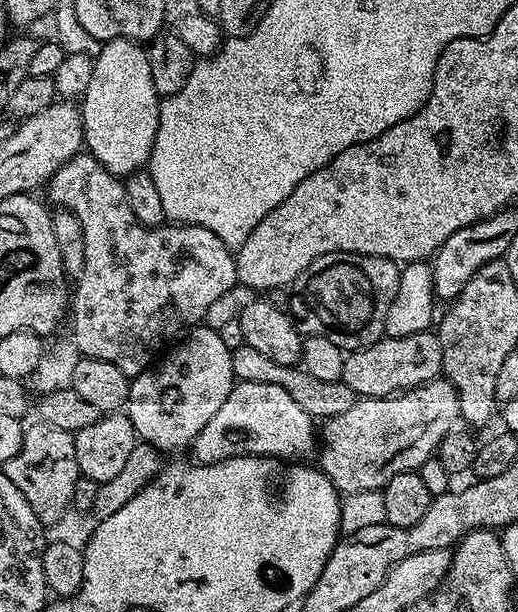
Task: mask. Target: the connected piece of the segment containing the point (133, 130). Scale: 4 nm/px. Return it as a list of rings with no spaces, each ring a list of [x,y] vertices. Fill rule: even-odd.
[[[118,38],[112,42],[104,42],[99,47],[98,54],[94,55],[93,72],[90,77],[89,86],[81,97],[81,109],[83,112],[83,145],[86,153],[93,155],[110,174],[116,176],[126,176],[134,174],[136,170],[144,169],[150,163],[153,152],[153,140],[157,136],[157,120],[159,119],[159,104],[161,96],[157,88],[153,88],[153,76],[149,72],[149,56],[146,49],[140,43],[130,42],[128,38]]]

